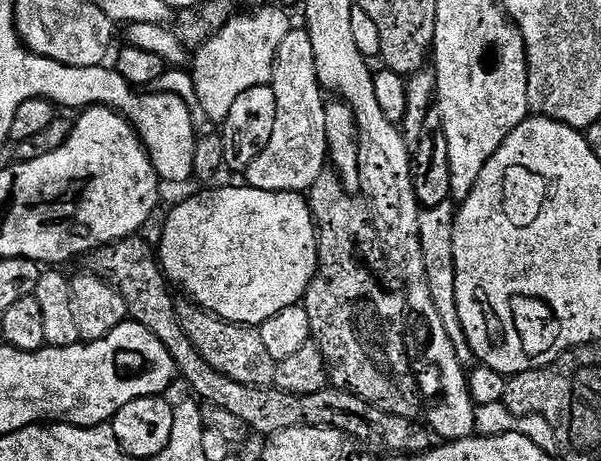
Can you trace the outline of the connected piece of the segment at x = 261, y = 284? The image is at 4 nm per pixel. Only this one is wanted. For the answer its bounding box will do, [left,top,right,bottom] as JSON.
[156,184,318,328]

